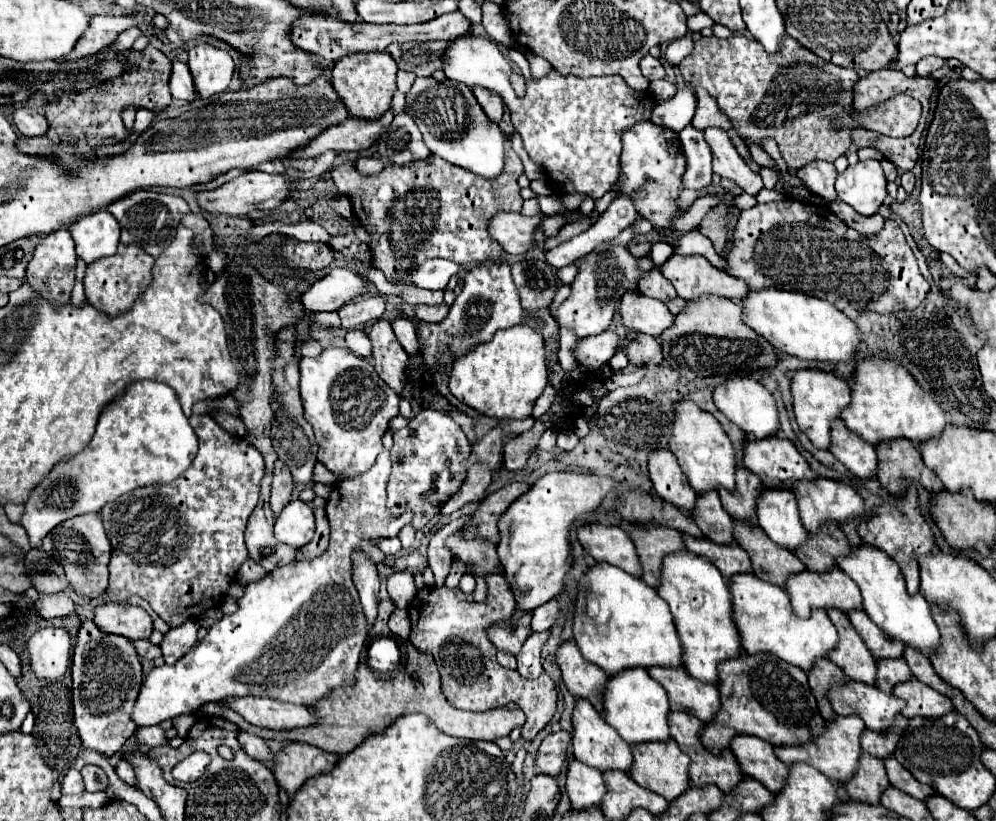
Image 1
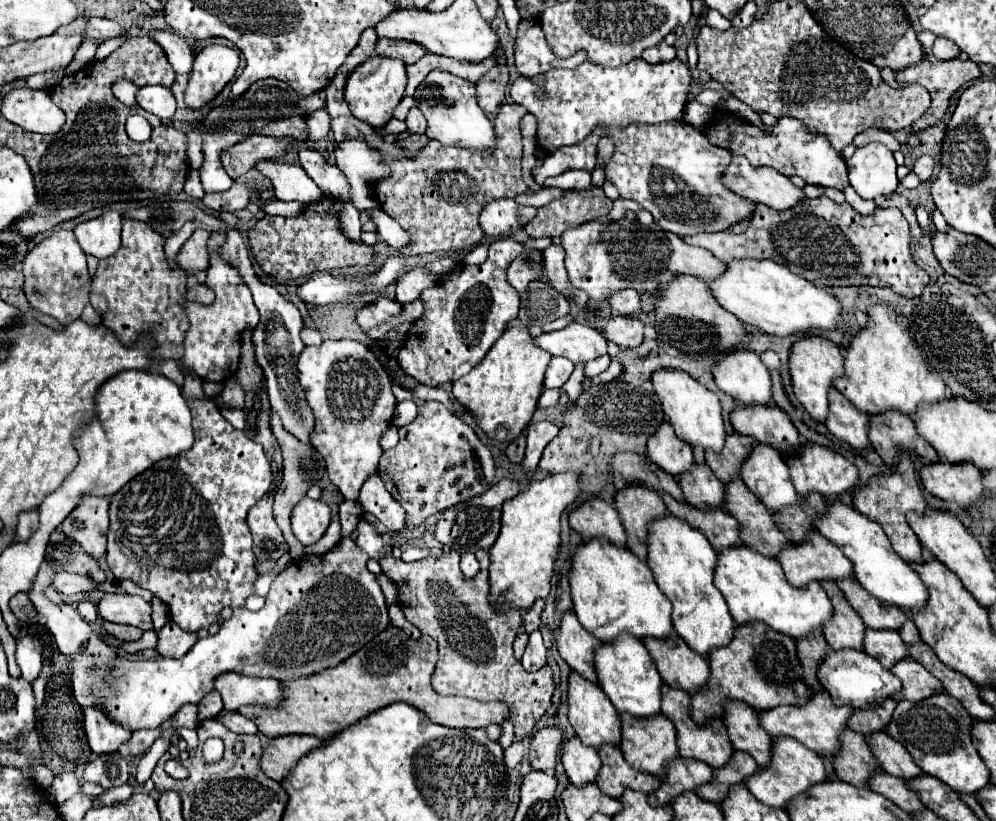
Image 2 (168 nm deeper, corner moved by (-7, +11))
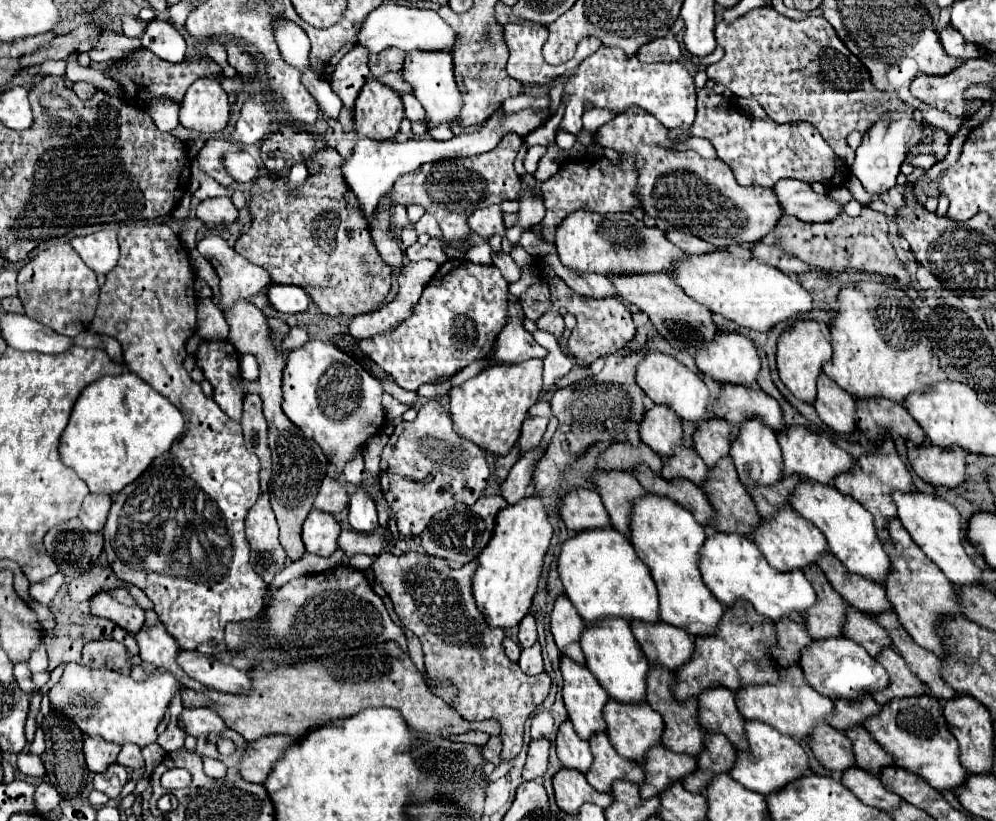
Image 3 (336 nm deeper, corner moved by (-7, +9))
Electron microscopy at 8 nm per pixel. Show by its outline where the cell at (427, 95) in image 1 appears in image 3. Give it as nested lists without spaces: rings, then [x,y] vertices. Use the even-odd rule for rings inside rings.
[[[411,51],[405,57],[405,67],[403,67],[405,79],[413,85],[413,95],[419,99],[423,109],[427,111],[429,125],[439,127],[443,123],[455,125],[457,115],[463,107],[463,97],[457,87],[455,75],[453,75],[453,59],[451,53],[447,51]]]

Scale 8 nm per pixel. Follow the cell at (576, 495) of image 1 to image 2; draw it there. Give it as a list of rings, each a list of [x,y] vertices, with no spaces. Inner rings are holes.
[[[561,473],[533,481],[517,497],[505,501],[501,513],[501,531],[489,549],[489,603],[511,609],[529,609],[537,599],[549,595],[553,563],[561,541],[561,513],[579,495],[579,475]]]

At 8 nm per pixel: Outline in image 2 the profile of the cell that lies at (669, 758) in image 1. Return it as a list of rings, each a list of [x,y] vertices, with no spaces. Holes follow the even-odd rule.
[[[619,713],[619,719],[621,719],[621,745],[619,745],[619,749],[625,757],[625,761],[639,771],[661,777],[665,773],[665,763],[679,757],[675,725],[663,715],[655,717],[653,721],[637,721],[637,717],[625,717],[625,713]]]

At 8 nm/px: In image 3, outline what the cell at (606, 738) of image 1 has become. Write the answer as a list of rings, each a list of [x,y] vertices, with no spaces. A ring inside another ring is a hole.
[[[561,657],[561,675],[565,707],[577,735],[589,741],[595,733],[607,731],[603,709],[609,695],[597,683],[593,673],[585,665],[577,665],[569,657]]]

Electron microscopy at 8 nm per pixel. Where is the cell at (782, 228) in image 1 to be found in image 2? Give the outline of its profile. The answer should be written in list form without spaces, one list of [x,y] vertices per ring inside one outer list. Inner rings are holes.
[[[827,197],[805,199],[801,205],[775,211],[757,205],[757,213],[747,231],[735,233],[697,233],[681,237],[689,245],[709,249],[717,259],[771,259],[789,271],[805,277],[819,287],[891,287],[903,297],[919,297],[929,275],[911,259],[909,225],[899,209],[877,207],[871,215],[859,215],[849,203],[837,205]]]

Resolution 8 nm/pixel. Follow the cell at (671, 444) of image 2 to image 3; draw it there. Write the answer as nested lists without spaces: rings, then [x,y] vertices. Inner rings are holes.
[[[655,405],[645,413],[645,419],[641,421],[641,441],[649,445],[657,455],[671,457],[675,447],[683,445],[681,421],[667,407]]]

